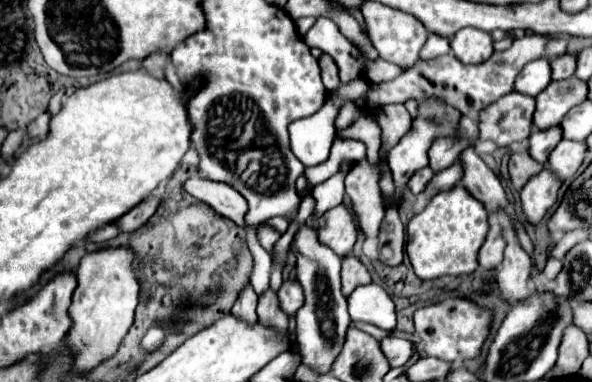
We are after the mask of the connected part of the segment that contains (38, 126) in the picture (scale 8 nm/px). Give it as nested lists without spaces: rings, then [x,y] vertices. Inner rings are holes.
[[[39,116],[27,126],[27,138],[43,140],[49,132],[49,119]]]

